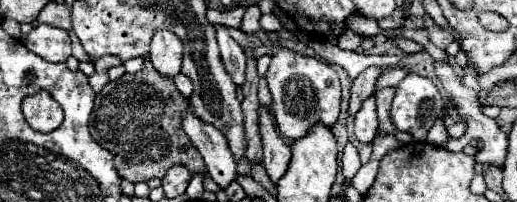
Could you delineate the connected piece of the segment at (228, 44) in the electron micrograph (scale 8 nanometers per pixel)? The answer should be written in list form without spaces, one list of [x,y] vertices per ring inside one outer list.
[[[217,25],[217,41],[219,41],[219,49],[221,49],[221,57],[227,73],[241,87],[245,83],[245,65],[247,65],[245,51],[237,45],[237,41],[231,39],[231,35],[225,31],[223,25]]]

